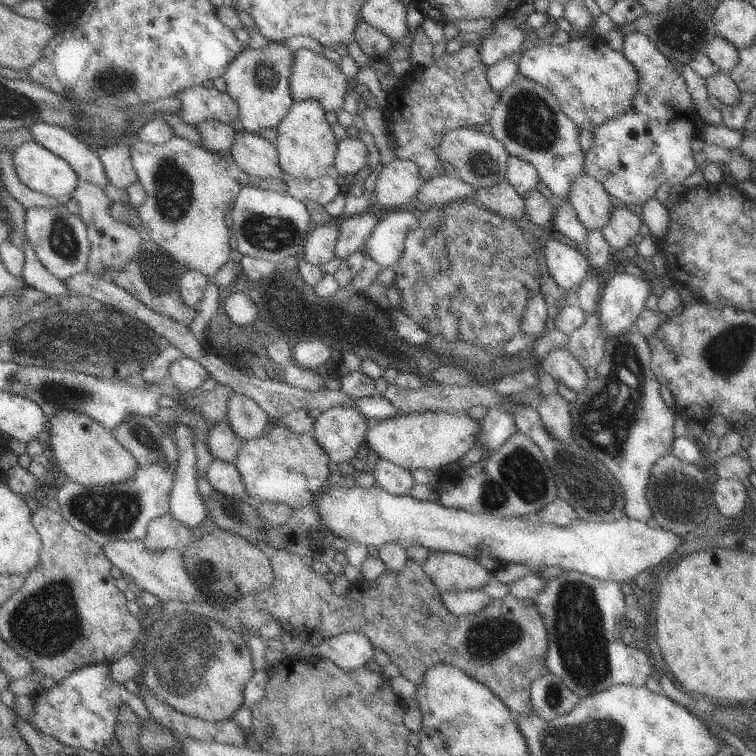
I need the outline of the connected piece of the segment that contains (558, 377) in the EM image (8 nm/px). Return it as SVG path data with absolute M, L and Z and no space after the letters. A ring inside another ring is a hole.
M567 347L548 351L539 362L557 384L565 384L578 391L579 394L590 381L586 369L572 356Z

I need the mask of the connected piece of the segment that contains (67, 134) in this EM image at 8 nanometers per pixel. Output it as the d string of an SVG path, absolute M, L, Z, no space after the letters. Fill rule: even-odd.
M37 123L30 131L44 148L69 162L80 179L102 188L111 184L100 157L90 150L86 142L76 137L74 130L60 125Z

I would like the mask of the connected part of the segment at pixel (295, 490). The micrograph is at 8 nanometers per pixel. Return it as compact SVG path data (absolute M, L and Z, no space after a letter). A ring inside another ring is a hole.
M278 422L276 426L272 426L260 436L245 442L239 450L234 463L241 474L245 489L253 501L257 501L257 503L284 503L293 508L293 510L298 510L298 508L310 505L313 496L328 484L332 474L328 469L330 461L328 454L324 452L312 432L298 434L289 431L284 424Z

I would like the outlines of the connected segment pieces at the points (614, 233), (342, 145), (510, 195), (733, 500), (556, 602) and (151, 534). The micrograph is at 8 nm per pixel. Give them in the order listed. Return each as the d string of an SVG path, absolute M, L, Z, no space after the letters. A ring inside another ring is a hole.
M626 205L613 207L608 222L601 228L604 240L608 242L612 253L636 242L642 223L643 220L636 208Z
M349 135L337 143L334 170L342 176L354 176L366 166L368 149L358 135Z
M506 178L495 185L478 189L476 201L484 208L510 220L521 219L525 215L525 199Z
M718 479L711 487L716 508L726 517L738 517L746 506L746 487L732 479Z
M564 570L560 571L557 577L552 577L547 580L544 590L542 590L540 595L538 595L535 602L538 606L540 614L543 616L543 621L548 635L546 666L548 667L550 673L555 674L564 680L564 684L568 686L569 689L577 692L581 697L589 697L591 694L606 690L614 685L634 685L637 687L643 687L646 684L646 680L648 680L648 678L650 678L650 674L652 674L652 664L650 664L648 654L646 654L646 652L642 652L642 650L638 650L638 647L632 648L627 646L621 640L620 633L618 632L618 628L620 626L618 622L620 622L620 619L624 620L625 610L627 609L626 603L624 602L624 596L622 596L622 592L620 592L619 582L600 580L594 578L593 576L582 574L578 571Z
M170 512L150 522L145 545L153 551L168 547L184 550L189 544L191 528L174 518Z

